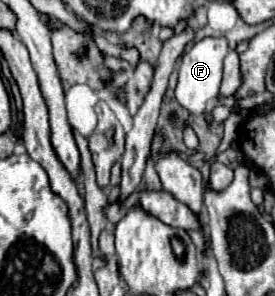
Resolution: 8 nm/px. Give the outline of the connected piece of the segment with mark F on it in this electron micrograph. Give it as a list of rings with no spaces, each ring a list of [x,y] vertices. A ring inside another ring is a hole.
[[[202,38],[200,42],[194,42],[194,46],[182,56],[180,68],[178,68],[178,86],[176,86],[176,100],[190,112],[190,114],[202,114],[218,96],[220,82],[222,82],[222,62],[228,54],[226,38]]]

